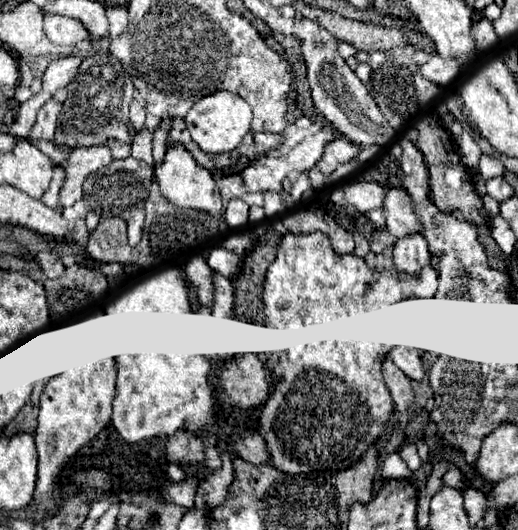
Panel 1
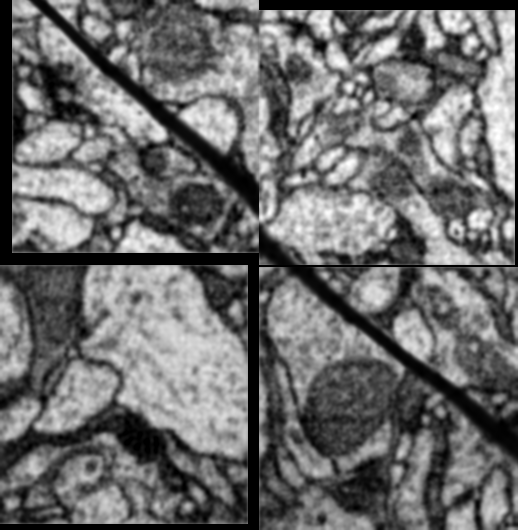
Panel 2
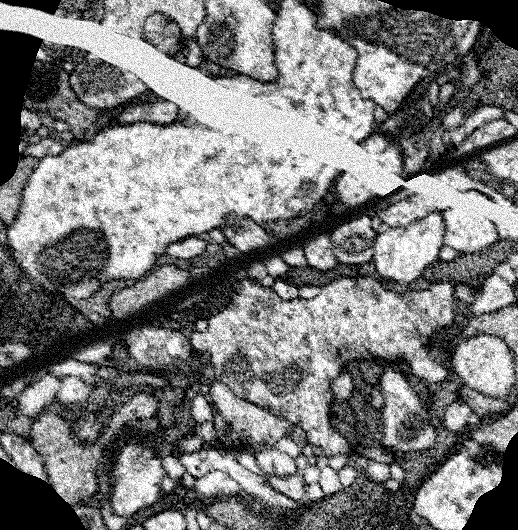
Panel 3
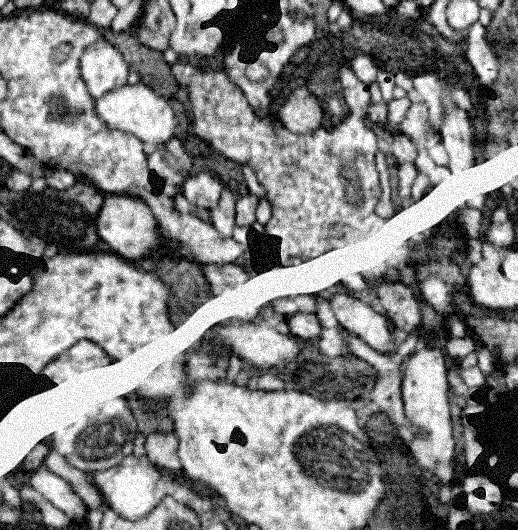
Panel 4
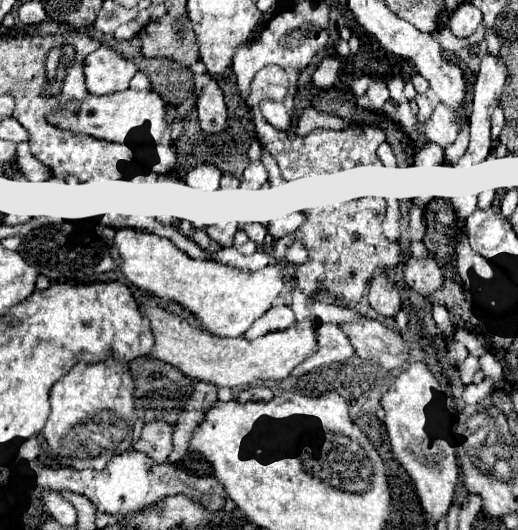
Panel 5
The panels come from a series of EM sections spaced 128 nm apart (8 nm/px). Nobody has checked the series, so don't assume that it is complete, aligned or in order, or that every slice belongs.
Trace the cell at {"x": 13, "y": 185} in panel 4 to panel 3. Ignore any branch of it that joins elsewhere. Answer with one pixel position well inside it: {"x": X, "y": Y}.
{"x": 453, "y": 118}

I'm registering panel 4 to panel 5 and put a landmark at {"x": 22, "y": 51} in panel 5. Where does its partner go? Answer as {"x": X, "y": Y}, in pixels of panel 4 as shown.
{"x": 14, "y": 40}

